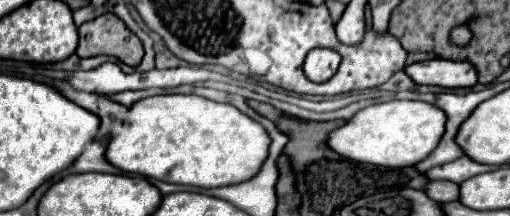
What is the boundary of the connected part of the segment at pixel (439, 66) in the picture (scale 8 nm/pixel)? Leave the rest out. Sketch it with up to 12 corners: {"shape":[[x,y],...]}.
{"shape":[[427,59],[405,67],[419,85],[473,87],[469,61]]}

